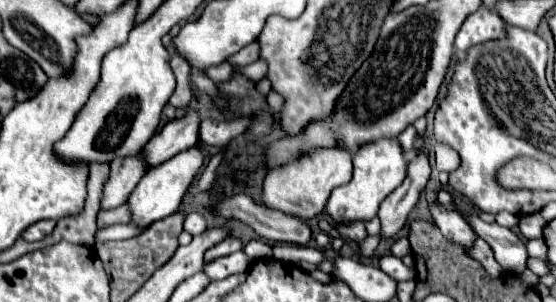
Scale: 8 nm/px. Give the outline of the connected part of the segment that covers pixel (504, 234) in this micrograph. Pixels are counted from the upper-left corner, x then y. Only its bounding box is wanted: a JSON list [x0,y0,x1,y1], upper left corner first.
[470,217,528,273]

